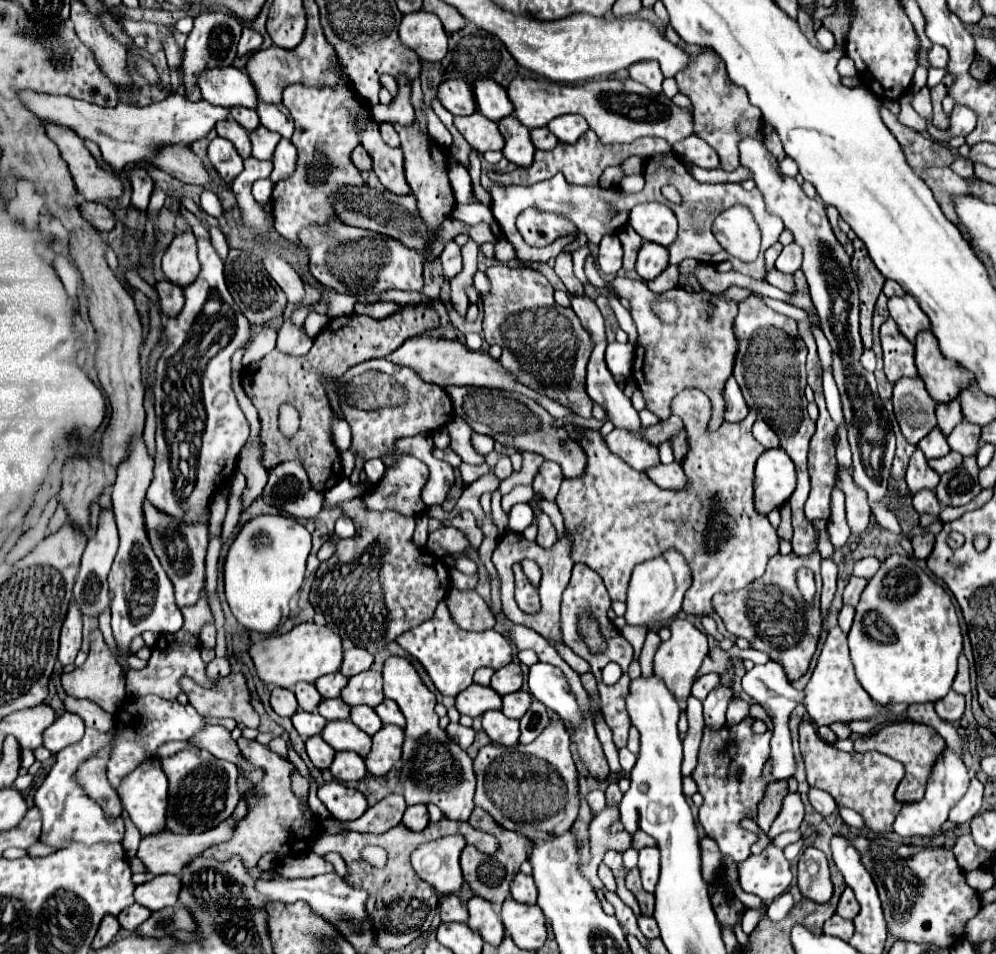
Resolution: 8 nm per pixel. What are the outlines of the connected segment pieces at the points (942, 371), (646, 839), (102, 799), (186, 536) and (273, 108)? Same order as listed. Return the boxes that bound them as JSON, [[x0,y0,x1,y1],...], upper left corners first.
[[915,331,973,403],[633,831,657,851],[77,753,123,817],[145,503,209,609],[257,101,293,139]]

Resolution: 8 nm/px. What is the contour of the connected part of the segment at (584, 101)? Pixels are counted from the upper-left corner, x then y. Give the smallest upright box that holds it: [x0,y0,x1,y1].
[507,75,693,145]

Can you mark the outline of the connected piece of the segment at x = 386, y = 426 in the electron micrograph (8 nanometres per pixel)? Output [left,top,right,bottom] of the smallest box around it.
[341,359,453,477]

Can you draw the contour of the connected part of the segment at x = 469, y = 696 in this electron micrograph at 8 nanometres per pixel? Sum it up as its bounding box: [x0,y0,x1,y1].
[457,683,501,717]

